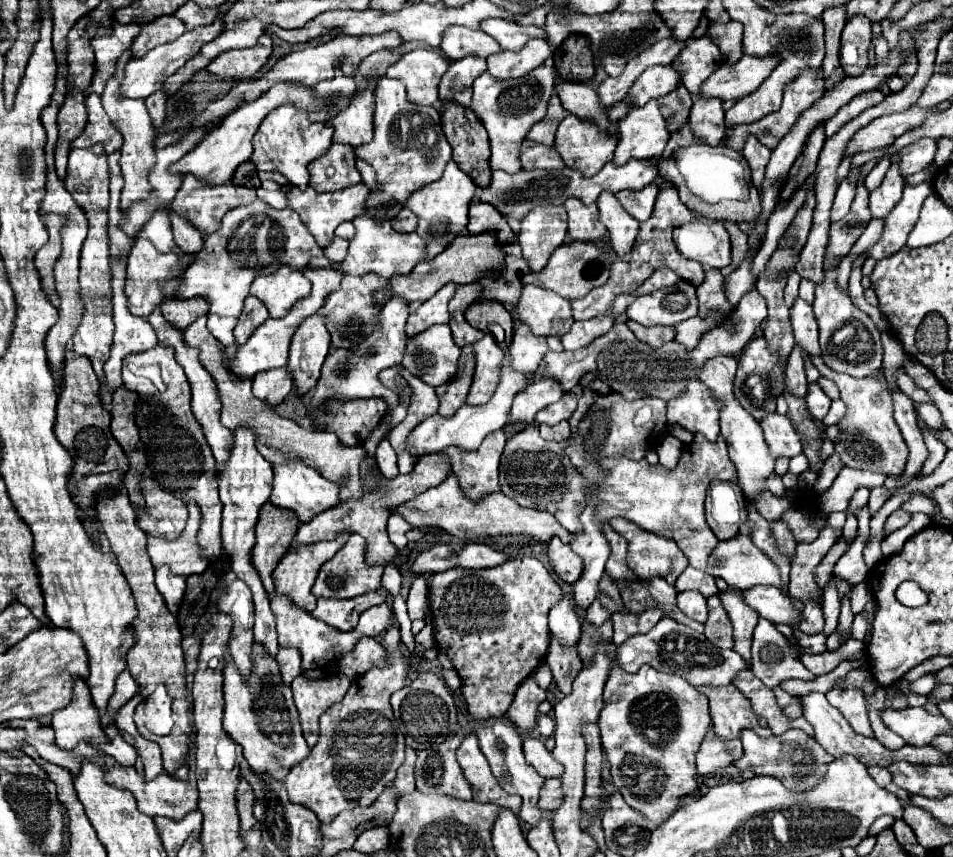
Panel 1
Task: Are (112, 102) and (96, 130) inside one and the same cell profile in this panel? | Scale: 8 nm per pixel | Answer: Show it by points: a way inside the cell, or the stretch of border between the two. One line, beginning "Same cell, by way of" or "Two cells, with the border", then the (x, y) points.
Two cells, with the border (101, 96), (103, 109), (107, 112), (113, 125), (123, 135), (124, 141), (120, 150)

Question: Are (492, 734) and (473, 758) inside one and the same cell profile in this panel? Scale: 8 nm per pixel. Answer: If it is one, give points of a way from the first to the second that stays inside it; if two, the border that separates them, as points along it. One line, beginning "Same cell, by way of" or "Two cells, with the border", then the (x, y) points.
Two cells, with the border (474, 734), (479, 740), (483, 755), (485, 755), (491, 766), (496, 782), (499, 782), (499, 785), (505, 791), (515, 794)

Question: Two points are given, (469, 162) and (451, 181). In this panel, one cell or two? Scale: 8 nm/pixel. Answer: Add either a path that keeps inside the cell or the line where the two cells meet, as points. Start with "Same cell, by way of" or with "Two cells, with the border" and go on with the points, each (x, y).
Two cells, with the border (452, 158), (465, 173), (468, 173), (475, 180), (475, 185), (478, 188)

